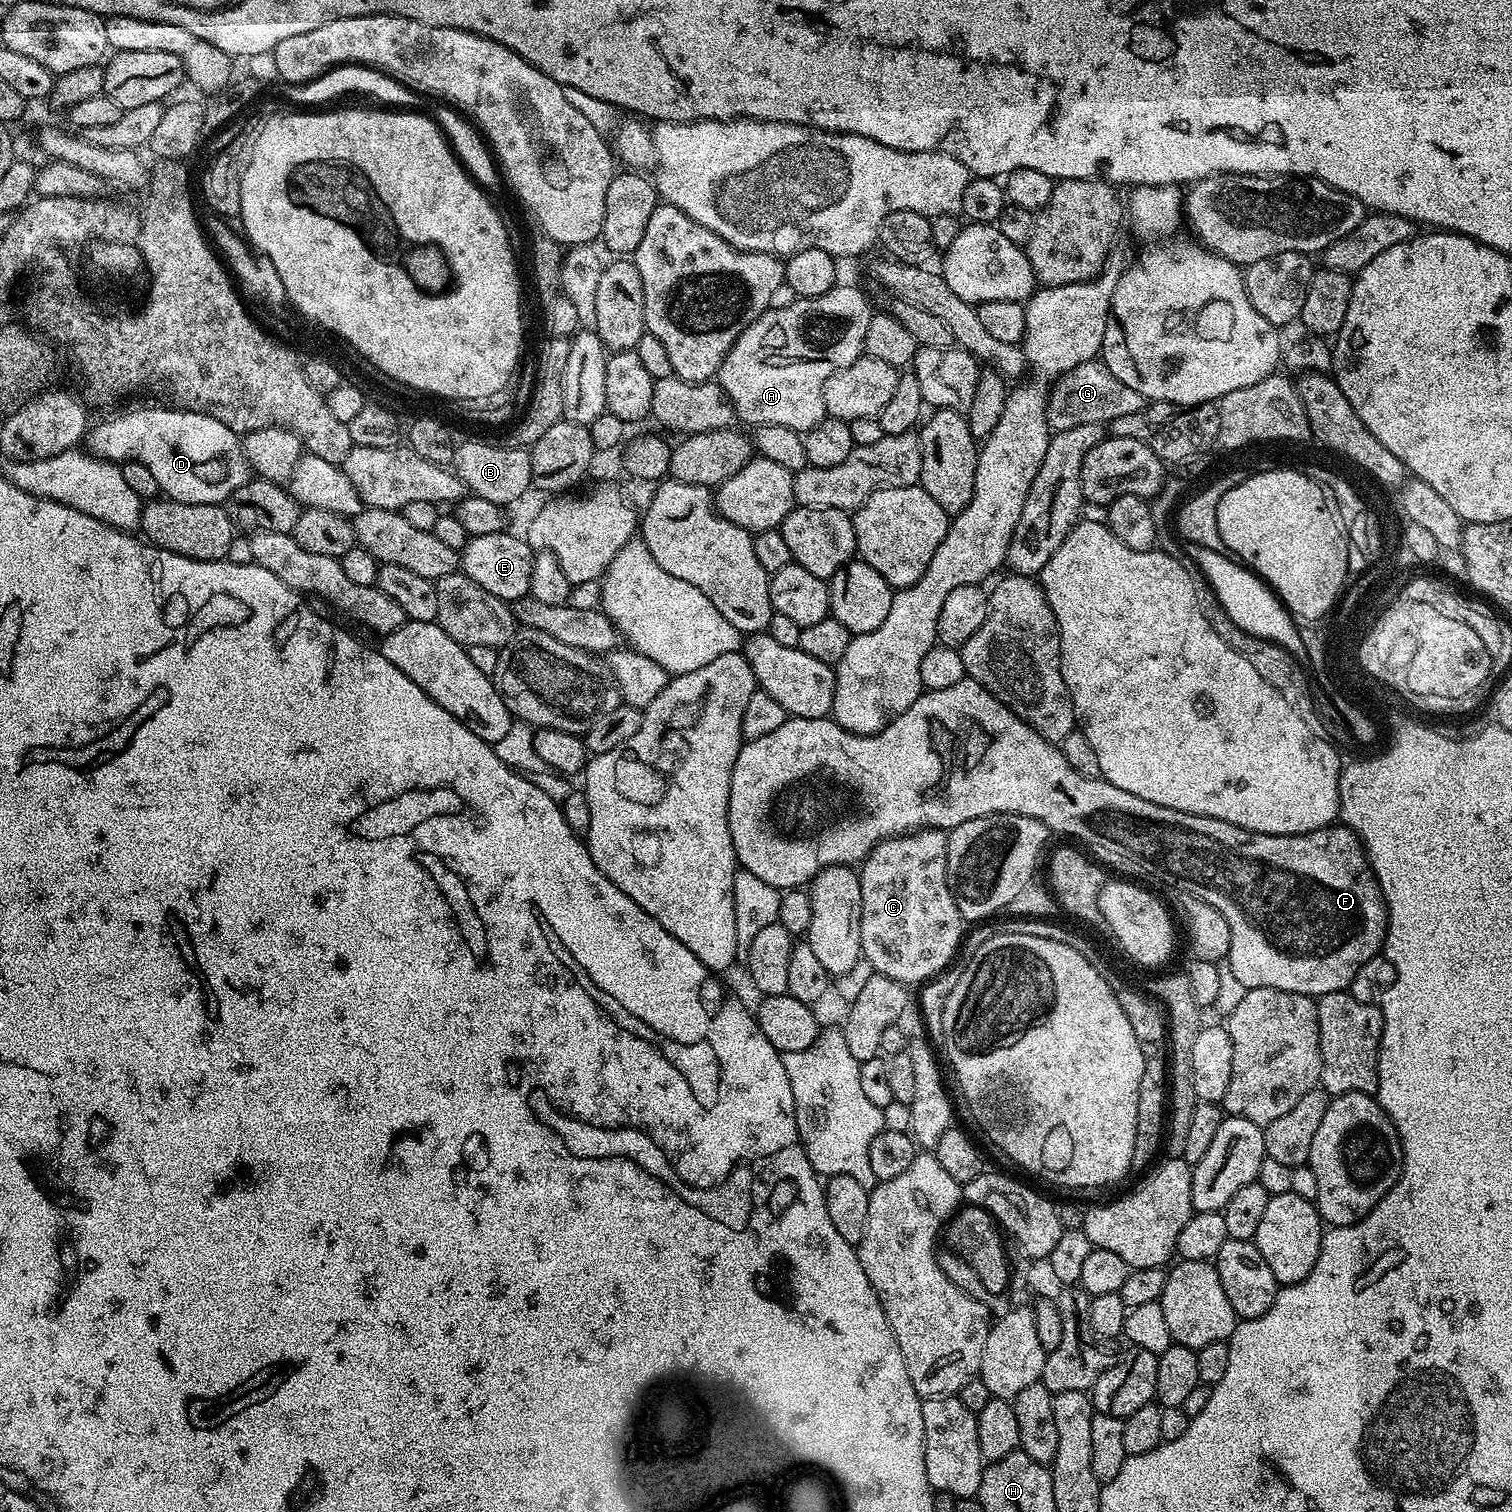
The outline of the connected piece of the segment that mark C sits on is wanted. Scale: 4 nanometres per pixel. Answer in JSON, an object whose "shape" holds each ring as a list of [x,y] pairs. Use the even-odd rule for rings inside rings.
{"shape":[[[922,828],[902,836],[890,836],[874,845],[858,871],[862,886],[860,950],[863,959],[870,962],[873,973],[894,978],[905,986],[920,986],[949,967],[953,963],[952,955],[961,947],[966,921],[948,884],[948,832]]]}

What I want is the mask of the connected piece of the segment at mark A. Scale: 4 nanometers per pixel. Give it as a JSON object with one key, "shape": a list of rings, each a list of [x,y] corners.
{"shape":[[[844,282],[837,283],[835,288],[821,296],[809,300],[796,298],[791,302],[793,304],[784,304],[781,308],[769,308],[737,338],[720,363],[718,383],[732,403],[737,421],[745,420],[751,426],[790,426],[790,430],[803,434],[826,415],[822,402],[824,383],[838,370],[846,370],[846,366],[864,356],[866,326],[870,326],[874,307],[864,297],[862,289],[851,288]]]}

